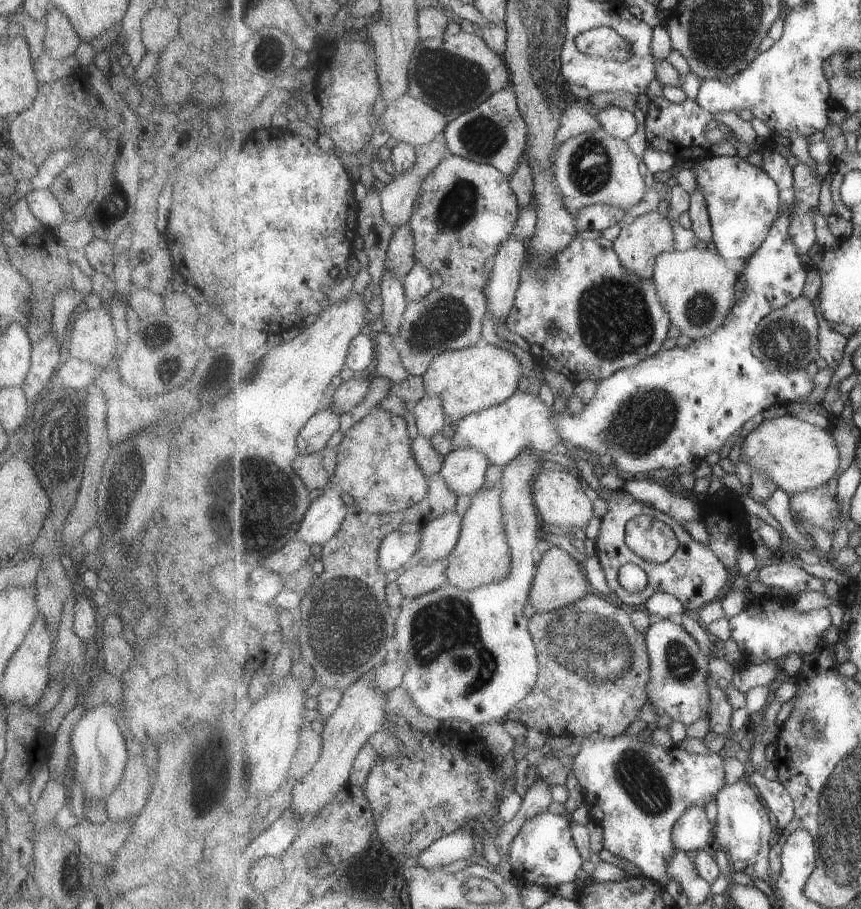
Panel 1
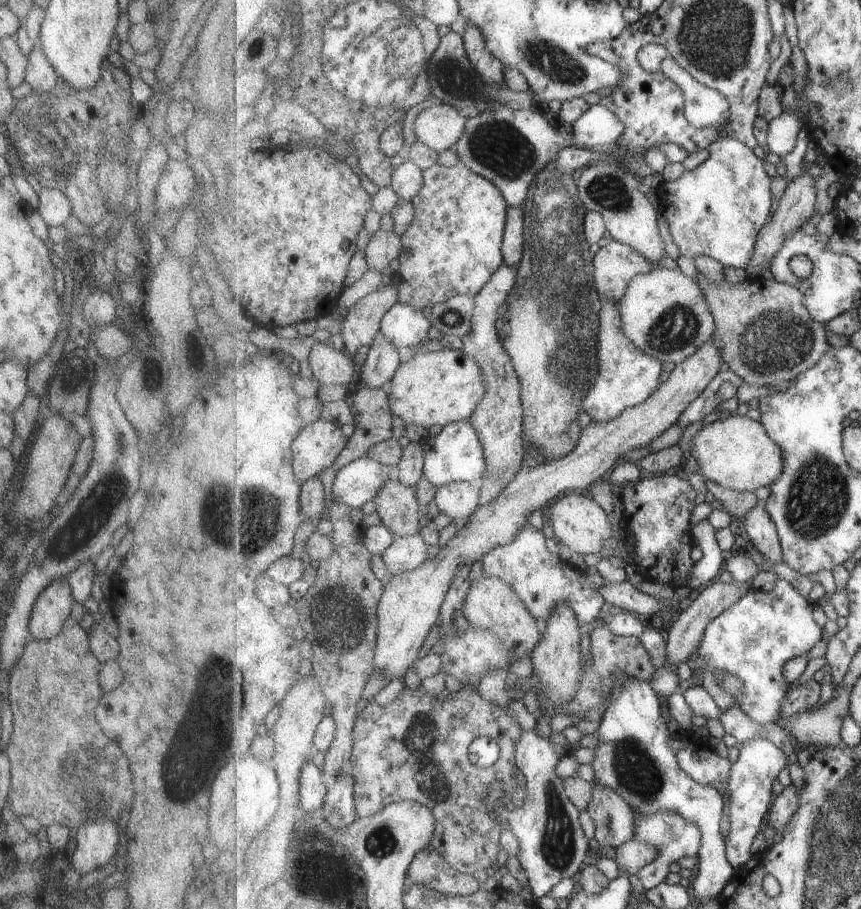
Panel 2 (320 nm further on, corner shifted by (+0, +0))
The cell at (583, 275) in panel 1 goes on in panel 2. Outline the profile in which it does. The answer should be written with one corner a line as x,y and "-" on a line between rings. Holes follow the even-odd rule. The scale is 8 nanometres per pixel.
602,298
602,311
600,312
600,344
598,345
598,356
600,360
598,365
598,375
596,383
588,392
588,398
584,400
583,411
591,416
593,423
604,423
618,417
624,410
633,408
635,405
644,403
661,386
661,374
663,374
663,363
656,358
650,357
647,353
641,352
629,340
629,337
623,332
622,318
619,304
612,303

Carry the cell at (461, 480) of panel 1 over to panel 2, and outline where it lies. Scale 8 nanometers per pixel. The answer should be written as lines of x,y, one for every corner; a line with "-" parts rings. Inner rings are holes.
455,481
439,488
434,502
439,512
449,515
451,520
455,522
458,519
469,518
480,506
480,498
478,485
474,486
467,481

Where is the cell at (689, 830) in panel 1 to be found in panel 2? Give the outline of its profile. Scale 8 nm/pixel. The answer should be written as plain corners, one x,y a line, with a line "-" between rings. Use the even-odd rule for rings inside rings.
625,841
616,847
616,857
613,858
619,868
619,875
638,874
649,863
652,863
658,855
658,850
641,841

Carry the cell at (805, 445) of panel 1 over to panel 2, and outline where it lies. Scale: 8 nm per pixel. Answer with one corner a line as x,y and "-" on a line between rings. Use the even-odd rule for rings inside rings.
731,411
723,413
718,420
703,426
695,434
692,438
690,454
698,462
701,475
705,480
711,480
722,487
741,490
741,492
744,490
753,492
761,486
769,487
770,484
780,479
781,473
784,471
784,450
769,436
763,423
733,414

